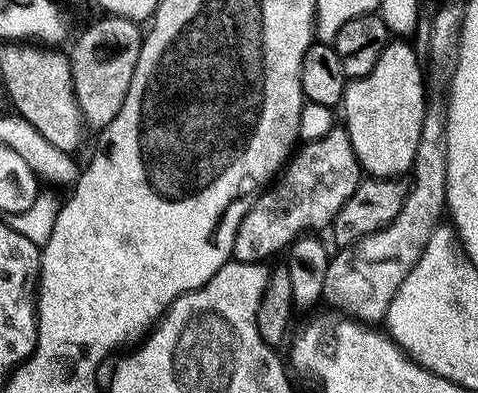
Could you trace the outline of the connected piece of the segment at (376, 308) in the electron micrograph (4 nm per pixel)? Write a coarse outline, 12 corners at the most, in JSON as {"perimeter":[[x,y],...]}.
{"perimeter":[[427,110],[404,209],[331,258],[323,302],[385,322],[445,216],[446,116]]}

